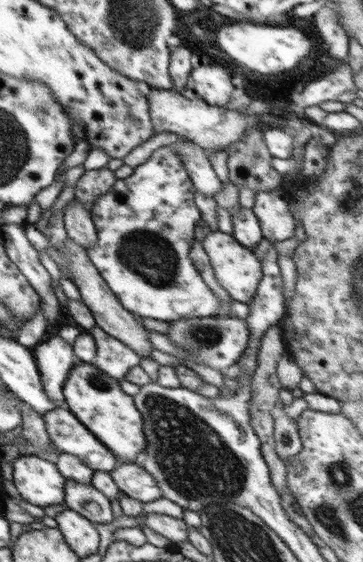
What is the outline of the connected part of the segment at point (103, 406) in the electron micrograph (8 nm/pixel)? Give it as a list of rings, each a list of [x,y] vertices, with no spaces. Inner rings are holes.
[[[83,362],[75,365],[69,372],[63,386],[65,406],[100,440],[108,450],[111,450],[116,458],[132,459],[135,463],[139,454],[146,448],[145,434],[143,432],[142,414],[137,410],[134,397],[125,394],[121,389],[120,382],[110,378],[102,372],[97,365]]]

